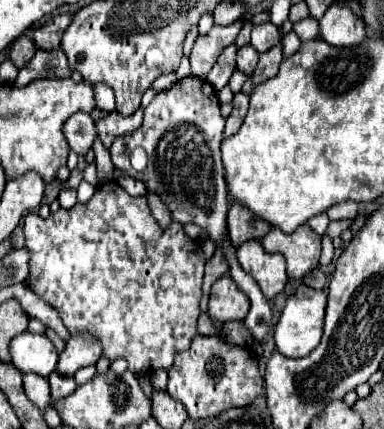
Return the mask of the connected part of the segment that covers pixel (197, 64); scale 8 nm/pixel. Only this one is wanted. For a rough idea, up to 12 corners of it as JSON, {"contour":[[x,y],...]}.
{"contour":[[247,18],[199,36],[189,54],[191,74],[205,78],[221,50],[235,42]]}

